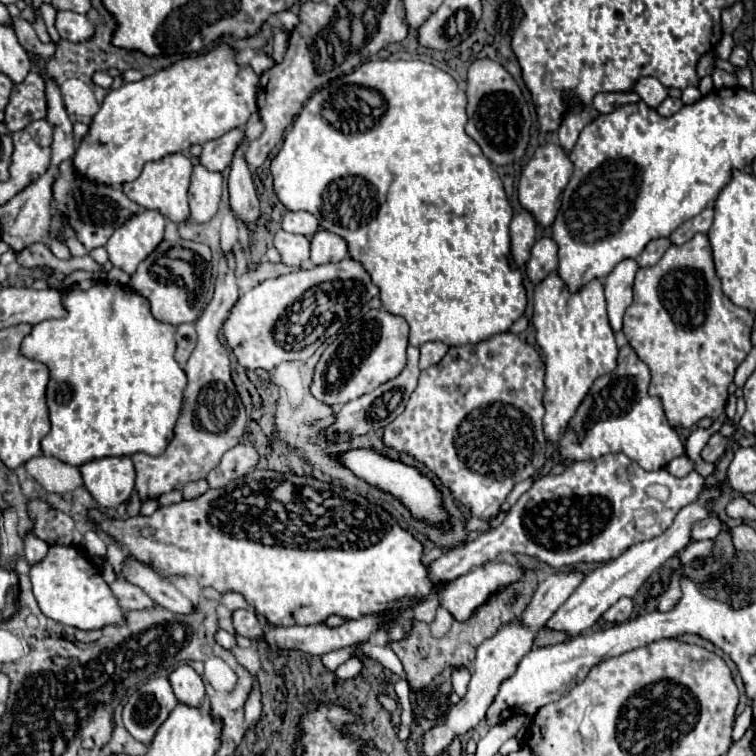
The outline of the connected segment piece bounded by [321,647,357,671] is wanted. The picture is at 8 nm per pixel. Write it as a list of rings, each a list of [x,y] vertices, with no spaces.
[[[341,647],[341,649],[337,649],[337,651],[325,653],[325,655],[321,657],[321,661],[323,661],[323,665],[325,665],[329,671],[335,671],[341,663],[345,663],[349,657],[355,655],[355,649],[357,649],[357,647]]]

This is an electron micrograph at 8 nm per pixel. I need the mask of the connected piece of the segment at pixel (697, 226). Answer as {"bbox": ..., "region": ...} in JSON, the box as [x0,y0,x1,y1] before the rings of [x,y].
{"bbox":[669,205,713,245],"region":[[[709,205],[705,211],[701,211],[701,213],[695,215],[693,219],[685,221],[677,231],[673,231],[673,235],[669,237],[669,241],[671,241],[673,245],[687,243],[693,235],[697,235],[697,233],[707,233],[711,225],[713,225],[713,207]]]}

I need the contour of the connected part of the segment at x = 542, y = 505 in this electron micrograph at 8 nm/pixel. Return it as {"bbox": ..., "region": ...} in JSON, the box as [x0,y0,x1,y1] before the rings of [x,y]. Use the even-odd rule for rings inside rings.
{"bbox":[431,453,703,583],"region":[[[609,453],[603,455],[595,461],[581,461],[581,463],[571,463],[565,473],[561,475],[545,475],[539,477],[533,487],[519,497],[519,501],[509,509],[505,521],[489,531],[479,535],[475,541],[465,543],[465,547],[455,547],[453,551],[445,553],[437,561],[431,563],[431,579],[435,583],[449,583],[457,579],[463,573],[469,573],[471,569],[497,559],[503,553],[523,553],[531,555],[551,567],[563,567],[563,565],[577,565],[577,563],[605,563],[621,553],[625,553],[631,545],[653,539],[661,535],[675,519],[681,507],[689,505],[691,501],[697,499],[703,487],[703,477],[695,471],[691,471],[687,477],[677,479],[669,475],[665,469],[659,471],[645,471],[637,463],[633,463],[629,457],[623,453]],[[653,485],[663,485],[669,489],[669,499],[659,501],[649,493],[649,487]]]}

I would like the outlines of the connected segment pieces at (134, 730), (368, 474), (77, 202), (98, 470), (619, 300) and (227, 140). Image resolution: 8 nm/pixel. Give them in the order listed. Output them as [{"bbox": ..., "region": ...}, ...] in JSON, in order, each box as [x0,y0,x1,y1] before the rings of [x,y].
[{"bbox":[123,677,177,745],"region":[[[157,677],[141,685],[123,707],[123,723],[127,731],[141,743],[151,745],[161,723],[177,707],[177,697],[165,677]]]},{"bbox":[341,449,449,527],"region":[[[355,449],[355,451],[349,451],[341,457],[341,461],[345,463],[345,467],[349,467],[357,477],[365,479],[367,483],[371,485],[377,485],[379,489],[383,491],[389,491],[391,495],[395,495],[397,499],[401,499],[411,515],[415,519],[423,519],[431,525],[437,525],[437,527],[449,527],[447,525],[447,513],[443,511],[441,507],[441,499],[439,499],[439,491],[433,487],[433,483],[423,477],[415,467],[409,467],[409,465],[403,465],[401,461],[393,461],[393,459],[387,459],[375,451],[367,451],[367,449]]]},{"bbox":[53,161,141,251],"region":[[[63,161],[59,167],[59,179],[53,185],[53,199],[57,203],[57,211],[67,215],[67,225],[75,231],[79,241],[89,251],[103,247],[109,241],[109,235],[113,235],[113,231],[121,227],[121,223],[129,219],[129,215],[137,215],[137,211],[141,209],[135,201],[127,199],[121,187],[95,185],[87,179],[79,179],[73,171],[71,161]]]},{"bbox":[81,457,135,507],"region":[[[103,457],[81,465],[83,483],[101,507],[119,507],[135,485],[135,467],[131,457]]]},{"bbox":[603,259,639,333],"region":[[[625,259],[603,279],[607,315],[609,315],[609,323],[615,333],[621,331],[625,309],[633,301],[633,279],[635,279],[637,269],[639,267],[633,259]]]},{"bbox":[199,127,245,171],"region":[[[237,127],[237,129],[229,131],[229,133],[225,133],[223,137],[205,143],[199,161],[209,171],[223,171],[233,161],[233,155],[235,155],[237,147],[241,145],[241,139],[245,139],[245,131]]]}]

